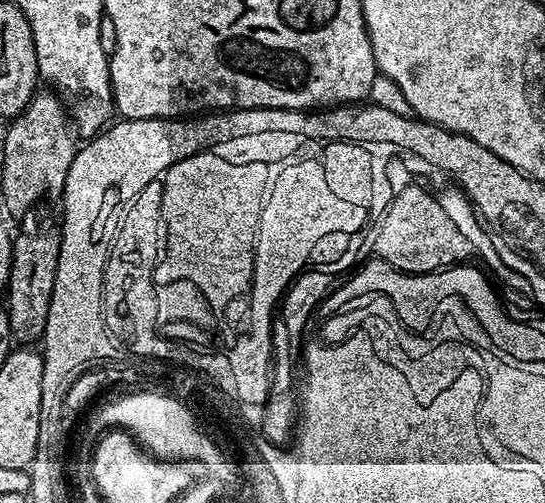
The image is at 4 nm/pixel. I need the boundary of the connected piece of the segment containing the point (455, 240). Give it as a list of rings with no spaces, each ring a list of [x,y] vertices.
[[[411,162],[405,170],[407,177],[403,180],[395,180],[391,184],[395,189],[395,195],[391,198],[391,207],[383,210],[383,219],[373,235],[374,257],[388,262],[394,270],[401,270],[405,274],[433,274],[444,268],[466,263],[468,259],[463,255],[465,252],[463,238],[457,234],[457,230],[451,226],[451,222],[445,218],[439,206],[431,198],[427,198],[427,196],[437,196],[437,192],[416,177],[417,172],[421,172],[421,163]]]

